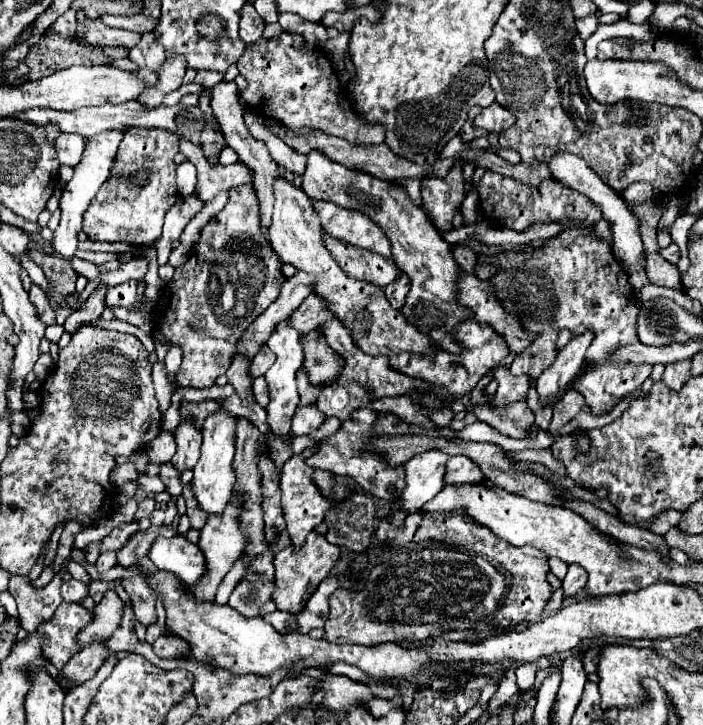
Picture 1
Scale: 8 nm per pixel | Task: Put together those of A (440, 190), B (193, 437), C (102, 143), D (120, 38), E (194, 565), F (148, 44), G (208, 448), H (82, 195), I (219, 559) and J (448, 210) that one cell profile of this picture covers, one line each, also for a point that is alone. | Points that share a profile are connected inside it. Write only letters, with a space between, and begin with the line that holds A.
A J
B
C H
D
E
F
G
I

